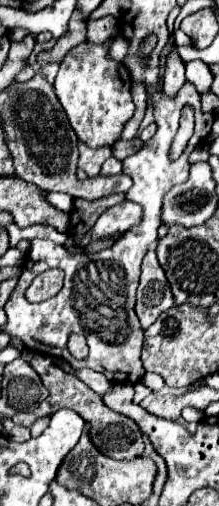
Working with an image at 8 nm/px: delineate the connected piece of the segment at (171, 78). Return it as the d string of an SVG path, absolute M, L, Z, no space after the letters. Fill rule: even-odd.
M172 48L168 62L166 62L166 70L164 70L164 92L168 92L168 96L176 96L178 88L182 88L184 82L186 78L184 78L182 58L178 56L176 48Z

